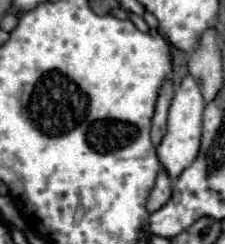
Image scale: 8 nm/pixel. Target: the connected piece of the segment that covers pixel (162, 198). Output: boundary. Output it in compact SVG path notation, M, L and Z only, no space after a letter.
M161 171L157 177L157 183L147 199L147 211L155 213L157 209L161 209L169 201L169 197L171 197L171 179L167 177L165 171Z

